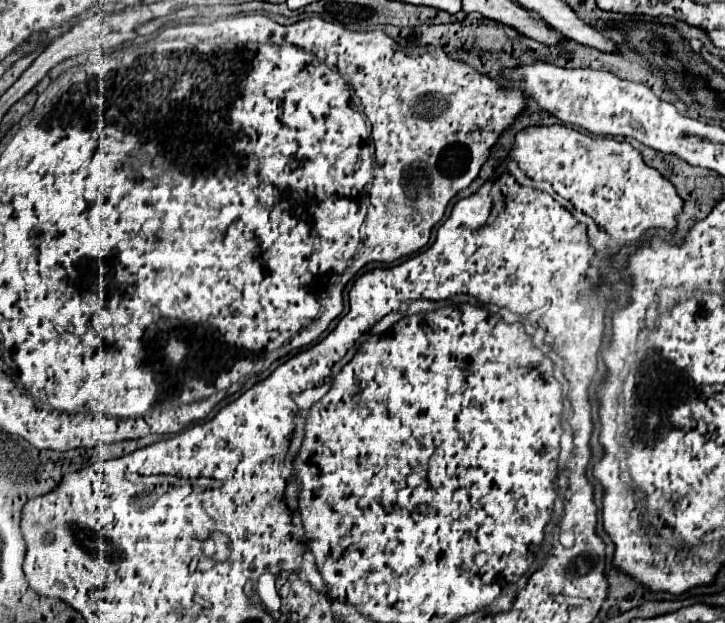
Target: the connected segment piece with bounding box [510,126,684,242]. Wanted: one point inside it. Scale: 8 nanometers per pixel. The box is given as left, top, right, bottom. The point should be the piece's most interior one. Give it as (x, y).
(604, 178)

